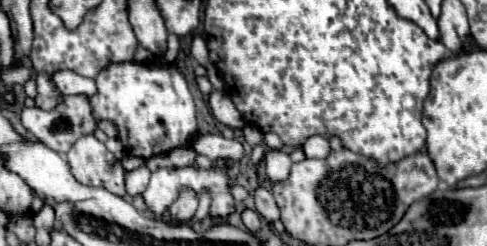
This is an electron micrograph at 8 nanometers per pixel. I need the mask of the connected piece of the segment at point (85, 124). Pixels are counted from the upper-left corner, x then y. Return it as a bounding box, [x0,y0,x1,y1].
[22,94,96,154]

